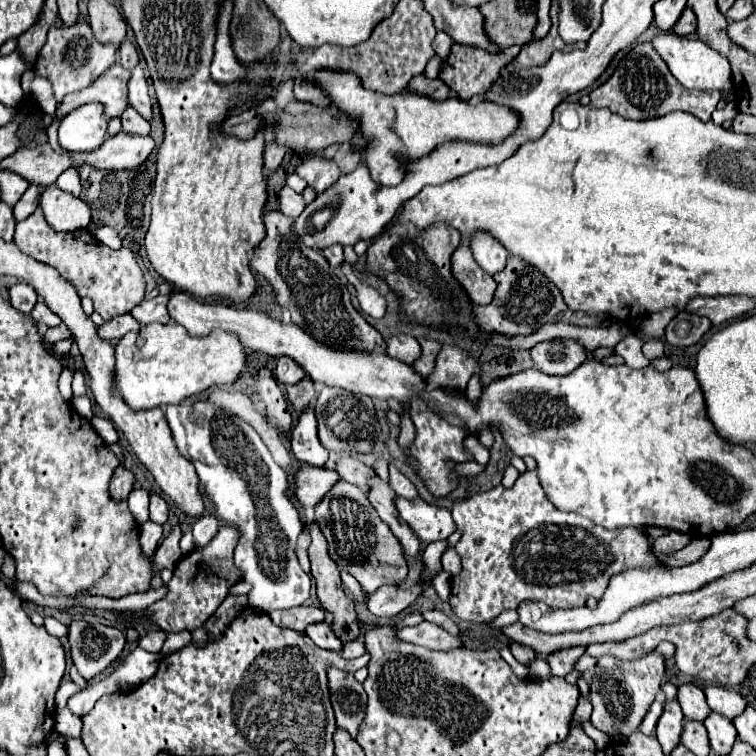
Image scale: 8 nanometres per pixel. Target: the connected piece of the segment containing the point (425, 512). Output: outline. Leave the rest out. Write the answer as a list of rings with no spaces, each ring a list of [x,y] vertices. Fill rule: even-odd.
[[[396,497],[396,507],[400,511],[400,517],[416,531],[416,535],[424,545],[446,539],[456,531],[452,513],[446,507],[440,507],[436,503],[426,503],[420,497],[418,499]]]

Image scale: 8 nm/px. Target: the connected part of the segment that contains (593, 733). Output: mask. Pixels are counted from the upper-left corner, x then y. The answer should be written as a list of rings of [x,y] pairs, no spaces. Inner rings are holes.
[[[584,723],[584,731],[588,733],[588,737],[592,737],[596,741],[598,749],[604,749],[608,745],[608,737],[600,729],[596,729],[592,723]]]

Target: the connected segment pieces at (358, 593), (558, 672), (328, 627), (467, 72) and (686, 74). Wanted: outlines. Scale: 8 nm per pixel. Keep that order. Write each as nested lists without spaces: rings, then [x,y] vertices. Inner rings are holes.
[[[341,570],[340,576],[343,584],[349,589],[349,591],[354,595],[357,601],[367,602],[367,597],[364,595],[360,584],[350,575],[347,571]]]
[[[572,647],[572,649],[564,649],[562,653],[552,653],[552,657],[548,657],[548,665],[552,669],[554,677],[566,677],[568,673],[574,671],[576,661],[584,655],[586,647]]]
[[[326,619],[322,623],[312,623],[306,629],[306,635],[322,649],[332,649],[332,651],[340,651],[342,649],[342,641],[336,637],[332,623]]]
[[[454,43],[450,57],[442,65],[440,79],[444,79],[458,93],[460,99],[470,101],[476,95],[486,95],[488,89],[492,87],[492,81],[496,81],[500,77],[500,71],[519,54],[521,48],[522,45],[515,45],[500,51],[500,53],[488,53],[486,49],[480,49],[480,47]]]
[[[674,33],[670,35],[660,35],[652,39],[652,45],[656,51],[662,55],[666,61],[668,69],[672,75],[686,87],[686,89],[696,89],[696,91],[720,91],[720,93],[730,93],[732,91],[732,69],[728,65],[728,59],[720,53],[716,53],[712,47],[698,39],[688,39],[688,37],[676,37]]]

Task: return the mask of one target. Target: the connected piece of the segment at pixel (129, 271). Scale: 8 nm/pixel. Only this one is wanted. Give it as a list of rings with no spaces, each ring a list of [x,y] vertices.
[[[36,209],[26,221],[20,221],[16,225],[14,243],[28,257],[54,265],[62,273],[62,277],[76,287],[80,297],[90,297],[94,301],[94,311],[98,311],[104,317],[104,321],[116,315],[130,313],[130,309],[144,299],[146,283],[142,277],[142,269],[138,267],[134,253],[128,247],[114,251],[102,245],[86,229],[72,231],[72,235],[54,231],[46,223],[40,209]]]

